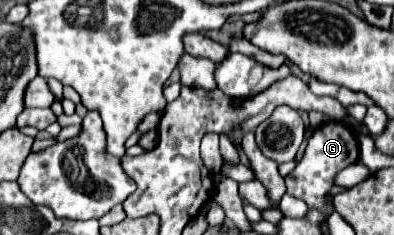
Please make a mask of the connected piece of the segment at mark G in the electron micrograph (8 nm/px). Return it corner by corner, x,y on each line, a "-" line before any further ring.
341,122
323,124
321,128
317,128
313,132
301,162
285,176
287,194
303,200
309,208
319,208
321,212
327,212
327,216
329,216
333,212
331,194
329,194
333,188
333,178
339,174
339,170
357,162
357,158
359,158
359,150
357,150
357,140
355,140
351,128
343,126

